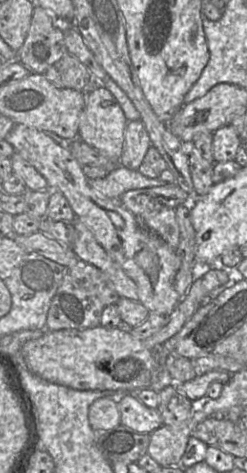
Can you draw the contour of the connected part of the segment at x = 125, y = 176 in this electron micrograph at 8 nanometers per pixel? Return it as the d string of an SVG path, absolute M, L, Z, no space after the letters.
M123 165L110 171L104 178L89 179L88 182L94 190L112 199L119 199L123 193L129 190L167 184L159 178L149 178L139 173L138 170L131 170Z

